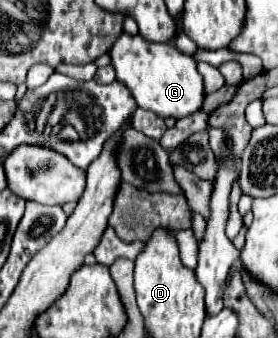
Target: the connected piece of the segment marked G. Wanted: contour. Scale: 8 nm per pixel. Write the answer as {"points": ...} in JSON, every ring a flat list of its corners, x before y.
{"points":[[122,33,110,47,110,57,116,69,116,79,130,89,138,107,154,111,164,119,182,119,202,109,206,93,202,75,196,69,196,61,188,55,182,55,174,45,154,43,142,39,142,35]]}

